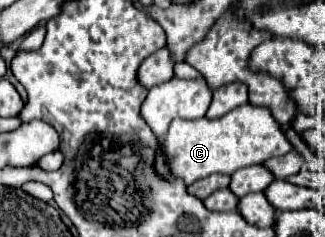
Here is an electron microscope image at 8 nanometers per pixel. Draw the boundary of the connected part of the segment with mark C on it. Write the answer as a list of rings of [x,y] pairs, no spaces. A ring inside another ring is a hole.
[[[243,104],[233,112],[225,114],[217,120],[173,120],[169,132],[163,140],[165,164],[171,176],[183,180],[187,186],[207,178],[211,174],[233,174],[239,168],[263,164],[273,156],[283,156],[291,150],[291,144],[279,130],[279,124],[273,120],[267,108],[257,108],[251,104]]]

